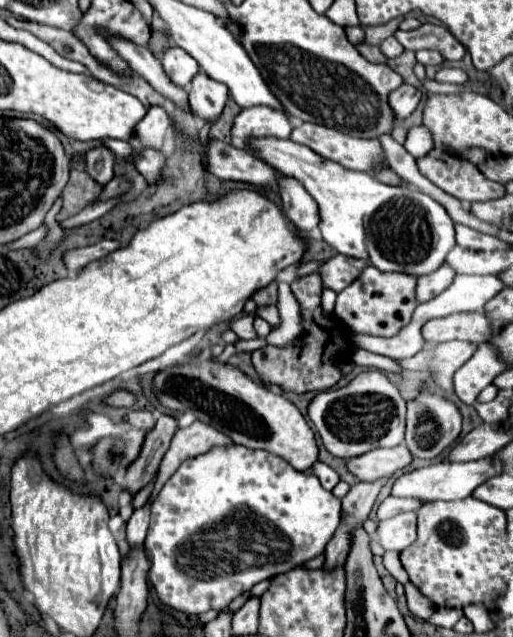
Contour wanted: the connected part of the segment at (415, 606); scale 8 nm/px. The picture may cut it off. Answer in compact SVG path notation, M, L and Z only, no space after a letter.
M407 582L403 588L405 588L405 598L407 598L407 608L409 608L409 612L411 612L415 618L427 620L427 618L435 612L435 606L433 606L411 582Z

